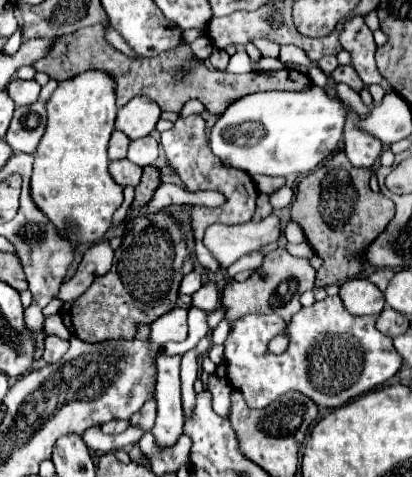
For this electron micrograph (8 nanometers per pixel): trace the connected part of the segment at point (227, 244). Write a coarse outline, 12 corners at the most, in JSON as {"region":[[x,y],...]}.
{"region":[[280,219],[210,225],[204,245],[220,267],[276,243]]}

